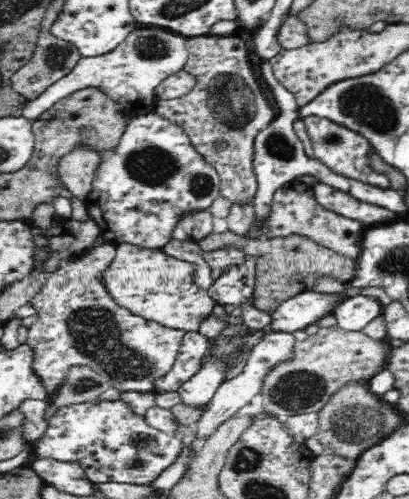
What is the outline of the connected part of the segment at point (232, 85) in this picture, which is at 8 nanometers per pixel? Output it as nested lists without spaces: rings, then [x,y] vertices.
[[[200,35],[185,39],[188,46],[188,59],[184,64],[184,71],[196,78],[193,90],[176,99],[157,100],[153,113],[176,123],[182,127],[190,138],[194,149],[204,156],[204,159],[215,167],[221,179],[220,193],[228,202],[234,204],[248,204],[253,202],[257,192],[257,179],[254,173],[253,155],[254,140],[257,133],[264,129],[275,117],[274,109],[266,101],[266,96],[260,89],[260,83],[250,67],[248,39],[237,35]]]

